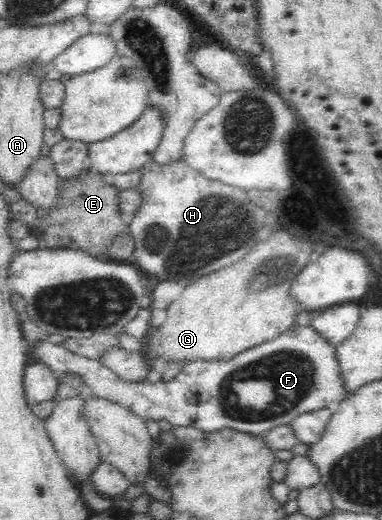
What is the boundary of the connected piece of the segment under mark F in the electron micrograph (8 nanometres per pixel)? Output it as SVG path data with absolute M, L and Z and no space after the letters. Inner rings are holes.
M291 326L281 335L256 345L251 349L238 353L230 360L199 360L183 365L177 376L169 382L162 379L156 383L141 380L128 382L119 380L119 376L111 368L101 366L97 359L91 359L73 353L61 344L53 344L49 340L29 341L33 357L58 375L76 373L86 383L90 394L107 399L126 407L131 413L138 415L144 422L147 419L159 421L165 419L172 425L189 427L195 426L204 432L216 432L223 428L231 428L241 433L261 436L265 431L278 425L293 421L301 413L309 413L323 409L330 401L341 401L345 397L345 388L341 386L341 374L335 360L336 346L329 344L321 334L311 326Z

